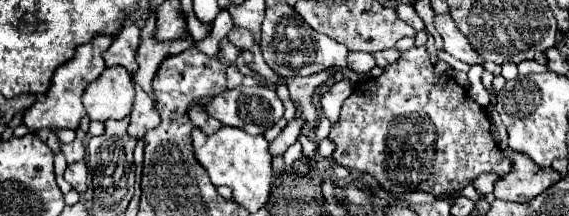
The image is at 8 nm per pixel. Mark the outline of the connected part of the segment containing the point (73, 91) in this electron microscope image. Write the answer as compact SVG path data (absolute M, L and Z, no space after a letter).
M98 36L98 38L94 38L94 42L80 46L76 50L74 58L54 72L52 86L46 92L44 102L36 100L36 104L32 108L28 108L24 118L22 118L22 124L28 128L30 134L36 134L42 128L50 128L50 130L62 130L62 128L78 130L80 120L86 116L86 110L82 106L82 94L84 94L86 86L90 82L94 82L106 70L102 52L106 50L106 46L110 46L112 40L114 40L114 36Z

